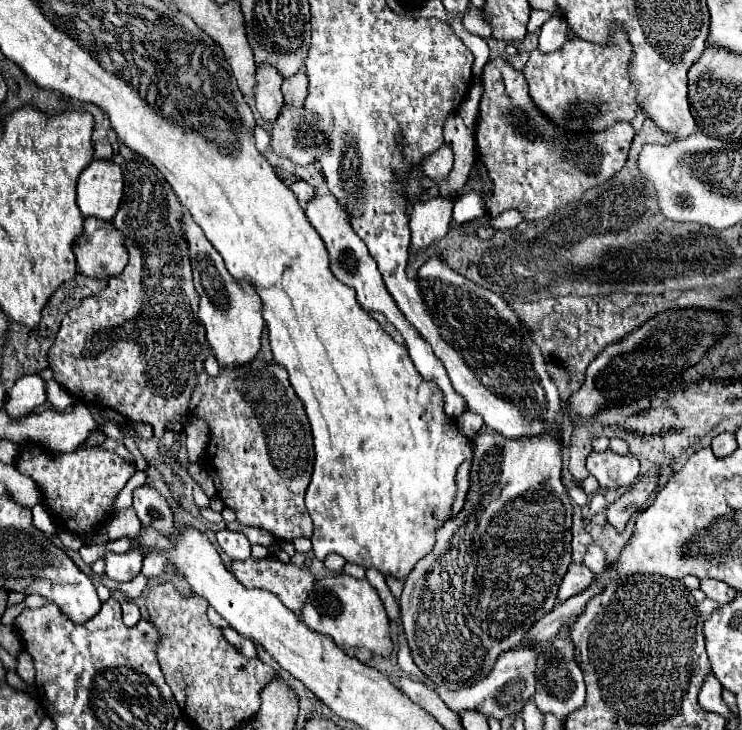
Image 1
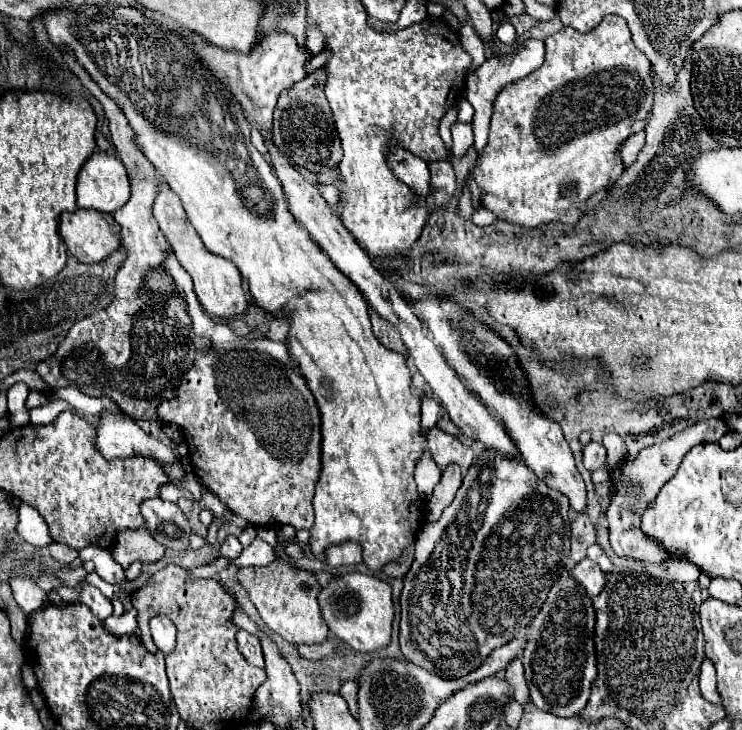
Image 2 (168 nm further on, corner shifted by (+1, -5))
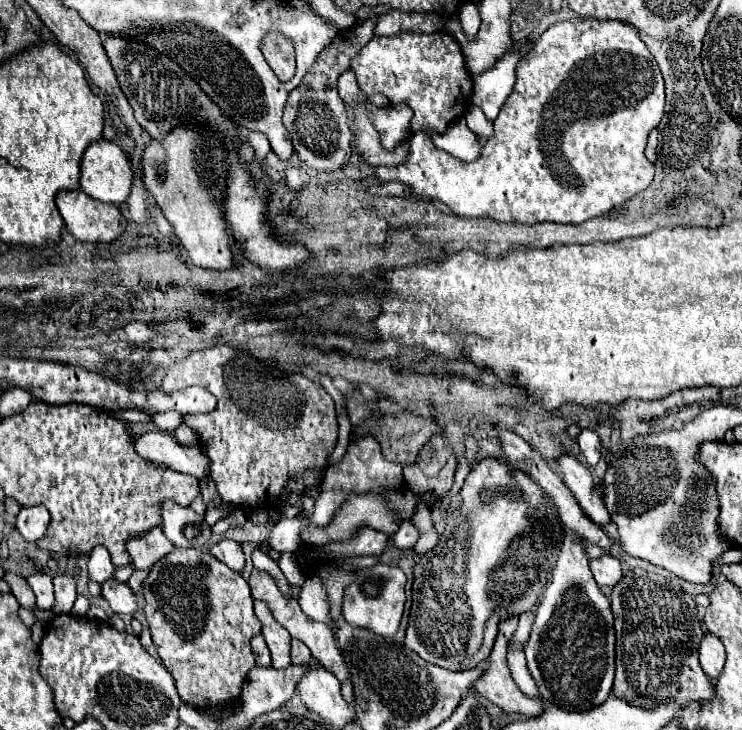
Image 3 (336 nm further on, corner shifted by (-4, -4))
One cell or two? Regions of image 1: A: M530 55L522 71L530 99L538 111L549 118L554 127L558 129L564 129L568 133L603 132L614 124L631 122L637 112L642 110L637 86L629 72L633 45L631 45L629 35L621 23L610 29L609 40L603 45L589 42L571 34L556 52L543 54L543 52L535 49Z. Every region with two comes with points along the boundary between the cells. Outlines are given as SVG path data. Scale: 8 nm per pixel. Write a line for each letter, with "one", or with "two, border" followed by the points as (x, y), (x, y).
A: one

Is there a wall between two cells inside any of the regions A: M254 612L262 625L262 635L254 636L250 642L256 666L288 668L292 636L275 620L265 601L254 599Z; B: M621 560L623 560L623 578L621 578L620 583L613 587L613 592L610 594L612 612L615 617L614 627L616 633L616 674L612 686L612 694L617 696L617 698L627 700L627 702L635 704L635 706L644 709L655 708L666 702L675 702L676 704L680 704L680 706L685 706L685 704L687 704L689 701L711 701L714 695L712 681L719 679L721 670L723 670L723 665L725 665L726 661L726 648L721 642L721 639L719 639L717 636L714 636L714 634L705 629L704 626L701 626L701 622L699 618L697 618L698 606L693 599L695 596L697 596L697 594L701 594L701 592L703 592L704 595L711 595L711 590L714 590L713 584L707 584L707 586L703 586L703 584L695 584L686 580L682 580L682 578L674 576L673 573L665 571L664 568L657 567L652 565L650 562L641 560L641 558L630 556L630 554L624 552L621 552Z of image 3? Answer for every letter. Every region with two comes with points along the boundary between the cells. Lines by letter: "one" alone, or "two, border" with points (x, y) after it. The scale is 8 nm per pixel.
A: two, border (262, 635), (268, 650), (272, 664)
B: two, border (707, 630), (698, 642), (697, 656), (700, 667), (712, 680)

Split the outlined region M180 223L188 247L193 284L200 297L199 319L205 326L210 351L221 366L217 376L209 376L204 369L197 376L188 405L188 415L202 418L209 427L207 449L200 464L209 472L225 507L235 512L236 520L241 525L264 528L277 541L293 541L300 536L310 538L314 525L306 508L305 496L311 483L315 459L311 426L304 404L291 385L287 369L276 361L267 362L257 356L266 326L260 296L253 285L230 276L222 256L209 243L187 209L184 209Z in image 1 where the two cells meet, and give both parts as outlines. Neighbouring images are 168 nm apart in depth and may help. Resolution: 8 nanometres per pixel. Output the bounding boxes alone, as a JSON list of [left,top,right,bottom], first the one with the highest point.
[[180,209,266,368],[188,358,314,541]]

